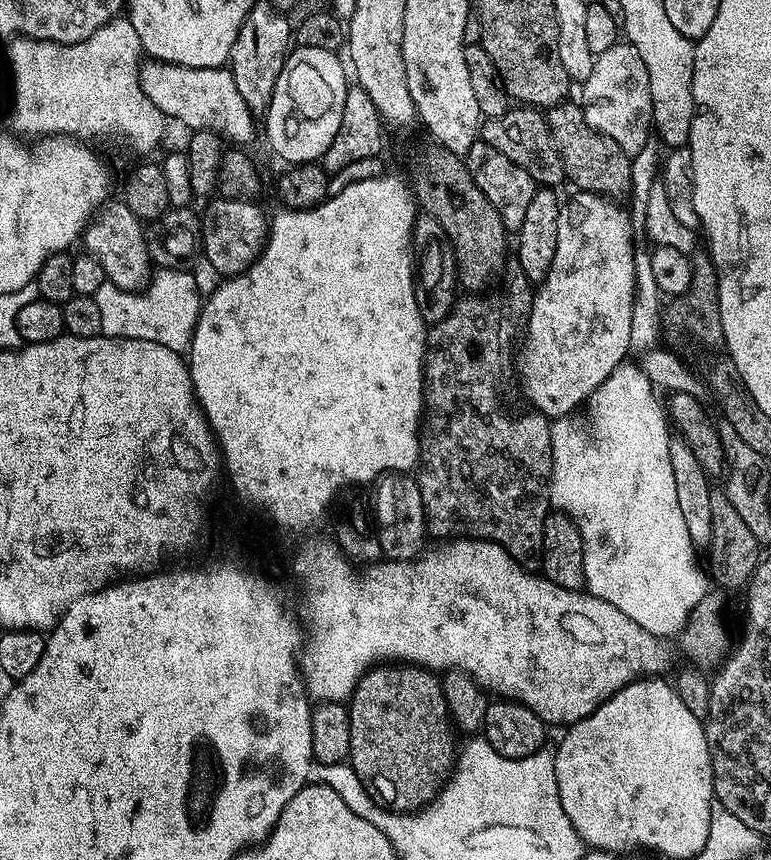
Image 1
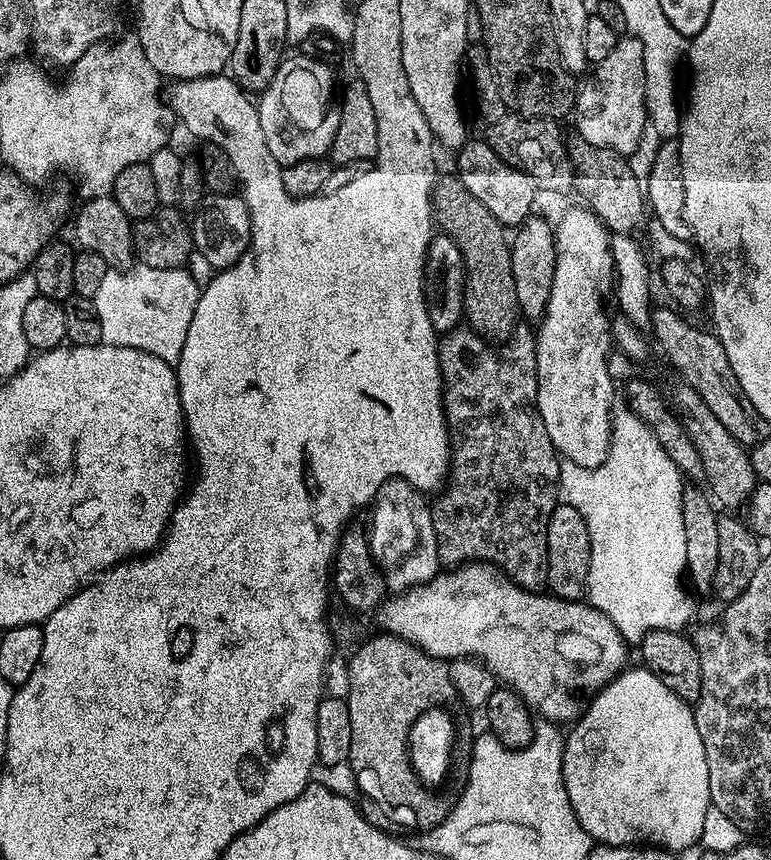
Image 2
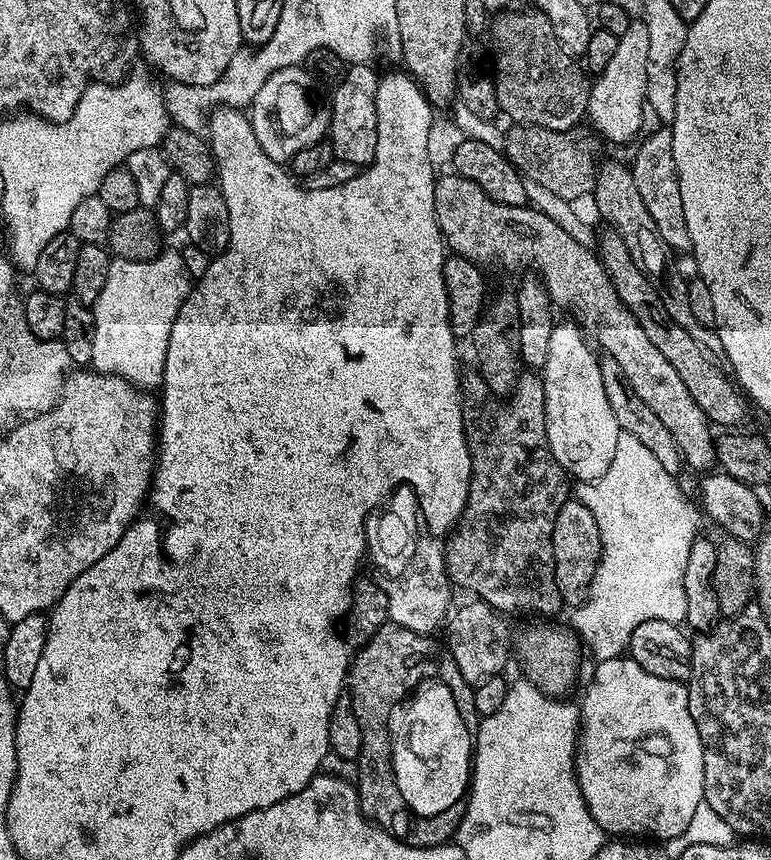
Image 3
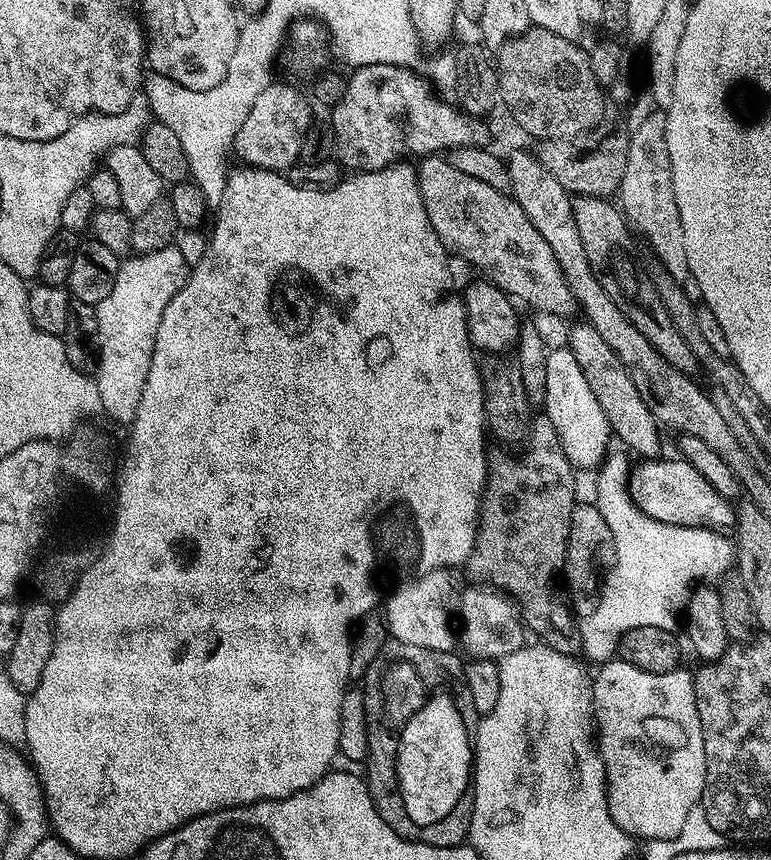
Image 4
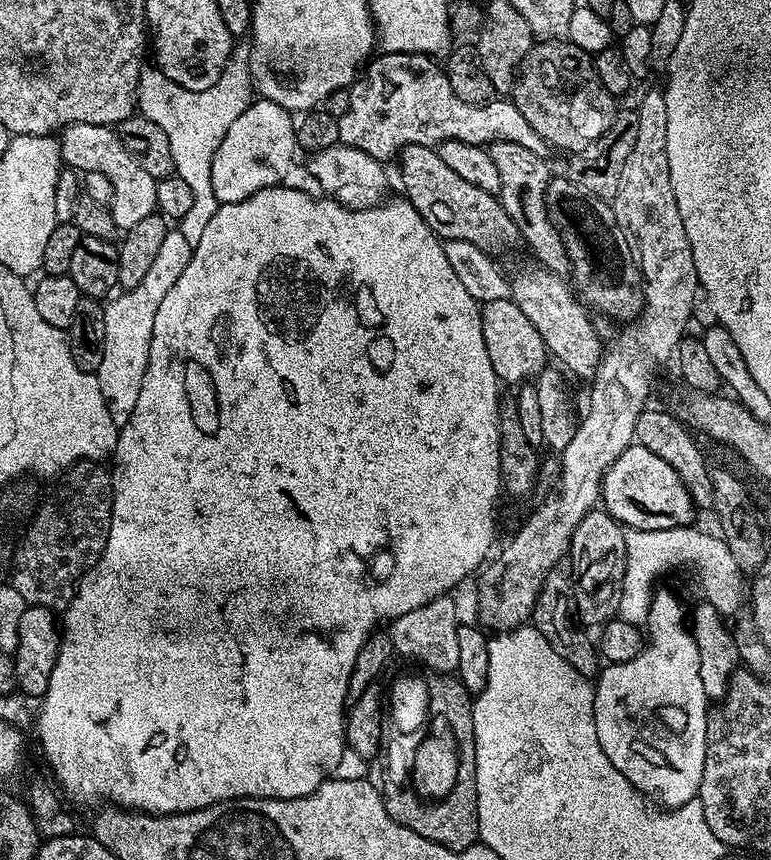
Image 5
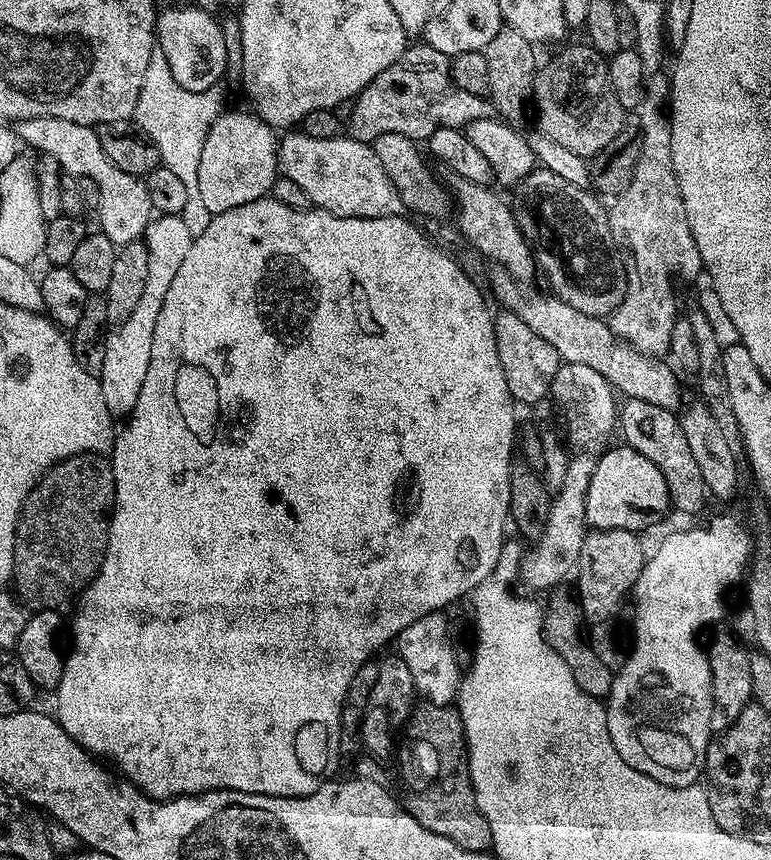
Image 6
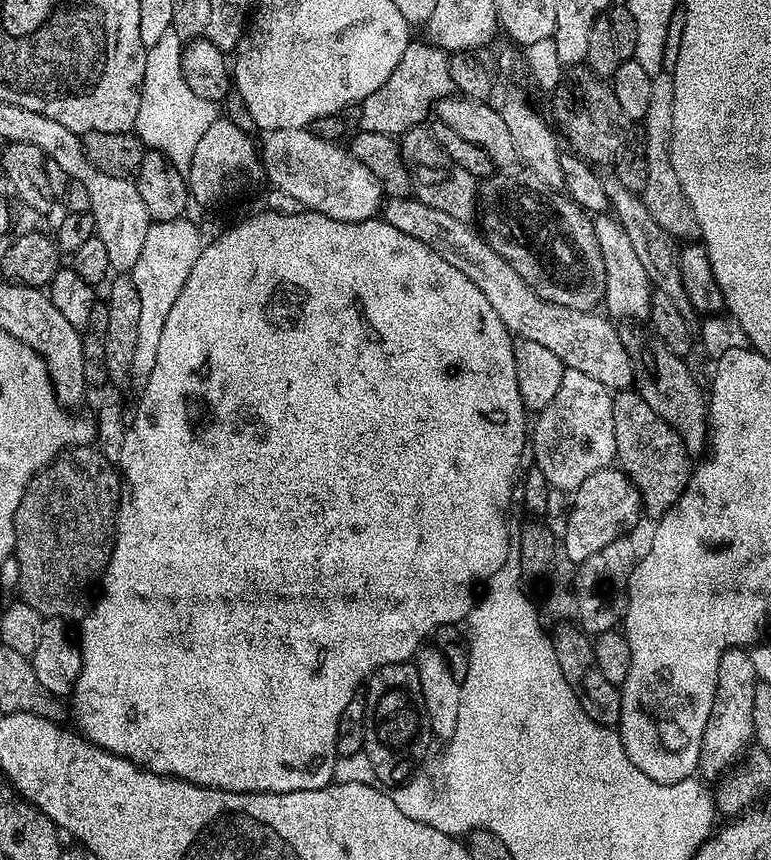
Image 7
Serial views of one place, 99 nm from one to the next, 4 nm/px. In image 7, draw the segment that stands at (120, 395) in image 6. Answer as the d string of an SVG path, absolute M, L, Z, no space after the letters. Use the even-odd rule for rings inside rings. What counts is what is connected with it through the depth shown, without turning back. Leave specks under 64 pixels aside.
M187 218L178 220L158 220L149 223L146 230L146 242L142 245L142 254L138 262L133 266L130 277L137 288L139 301L138 342L134 351L131 379L143 382L150 378L150 370L154 370L154 361L158 355L158 337L162 335L162 325L166 323L166 314L170 314L170 306L174 306L175 299L182 292L182 286L186 284L186 278L190 276L190 270L194 268L194 262L198 262L202 239L197 225Z

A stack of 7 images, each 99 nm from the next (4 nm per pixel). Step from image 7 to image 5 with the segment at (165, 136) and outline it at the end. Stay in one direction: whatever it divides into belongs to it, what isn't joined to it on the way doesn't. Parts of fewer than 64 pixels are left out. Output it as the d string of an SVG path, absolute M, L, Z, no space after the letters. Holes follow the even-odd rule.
M244 46L243 48L237 47L232 52L221 76L208 90L195 92L184 89L178 83L172 82L157 66L145 66L140 69L140 77L136 83L136 108L139 115L150 118L150 122L154 122L154 126L160 127L162 134L166 134L166 139L170 142L170 155L174 158L176 167L175 175L180 176L182 182L186 182L186 186L190 186L191 192L194 193L194 202L190 205L186 218L182 218L178 222L178 230L182 234L182 238L186 238L186 242L190 242L192 245L202 239L202 233L206 231L206 225L210 223L210 218L214 218L218 207L214 186L210 182L210 166L214 154L218 150L218 146L222 146L222 138L226 138L226 130L230 130L230 125L242 115L242 110L246 110L252 105L253 99L254 89L249 68L249 49Z

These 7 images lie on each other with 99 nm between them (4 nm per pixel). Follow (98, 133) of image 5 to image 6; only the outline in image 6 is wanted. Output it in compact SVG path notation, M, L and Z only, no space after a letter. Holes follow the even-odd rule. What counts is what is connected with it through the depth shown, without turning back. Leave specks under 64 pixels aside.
M39 116L19 121L15 129L17 136L27 147L29 144L30 147L37 148L37 153L54 158L61 173L77 178L94 178L94 186L98 186L98 202L94 212L95 215L100 215L99 231L110 238L110 242L121 246L139 241L143 237L149 222L154 218L154 209L150 194L146 194L144 180L139 176L126 174L126 170L118 170L118 166L114 166L114 162L106 158L106 152L98 142L95 127L66 122L66 118Z

